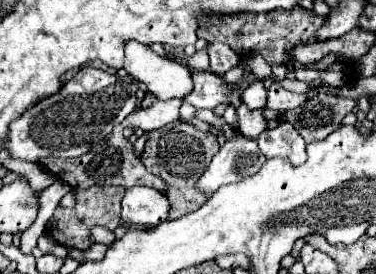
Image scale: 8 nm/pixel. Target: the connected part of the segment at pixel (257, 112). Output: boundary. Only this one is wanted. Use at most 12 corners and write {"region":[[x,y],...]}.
{"region":[[237,109],[239,133],[257,137],[267,127],[261,109]]}

